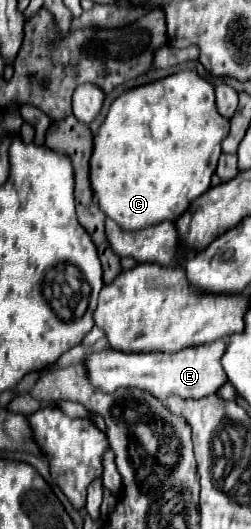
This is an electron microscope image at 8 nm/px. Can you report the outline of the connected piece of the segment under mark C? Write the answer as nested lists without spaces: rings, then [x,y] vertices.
[[[180,70],[162,80],[154,80],[126,90],[118,96],[94,136],[92,154],[92,188],[100,208],[120,228],[142,230],[162,220],[176,220],[194,198],[210,188],[210,178],[216,172],[222,154],[222,140],[230,132],[230,120],[216,110],[214,86],[196,70]]]

